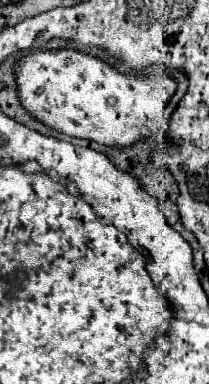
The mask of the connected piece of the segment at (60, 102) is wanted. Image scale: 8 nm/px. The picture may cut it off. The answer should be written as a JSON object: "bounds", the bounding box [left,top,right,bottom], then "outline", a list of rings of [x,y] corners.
{"bounds":[17,49,175,145],"outline":[[[61,49],[55,53],[43,51],[43,53],[27,55],[23,61],[19,61],[17,85],[19,85],[19,97],[23,105],[27,105],[27,111],[35,119],[43,121],[45,125],[61,133],[99,141],[105,145],[131,145],[141,137],[149,137],[151,133],[157,133],[161,113],[169,97],[175,93],[175,83],[167,75],[149,75],[145,79],[123,75],[113,67],[109,67],[105,61],[79,53],[75,49]]]}

